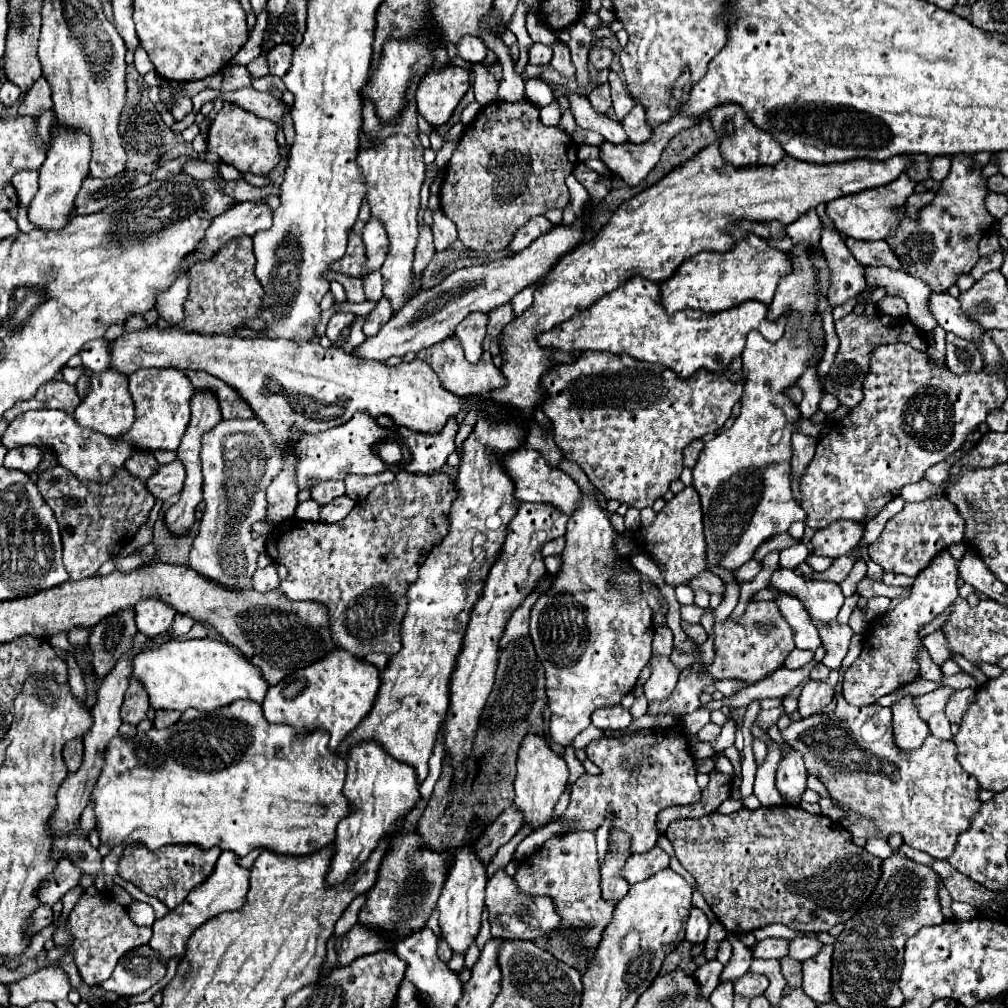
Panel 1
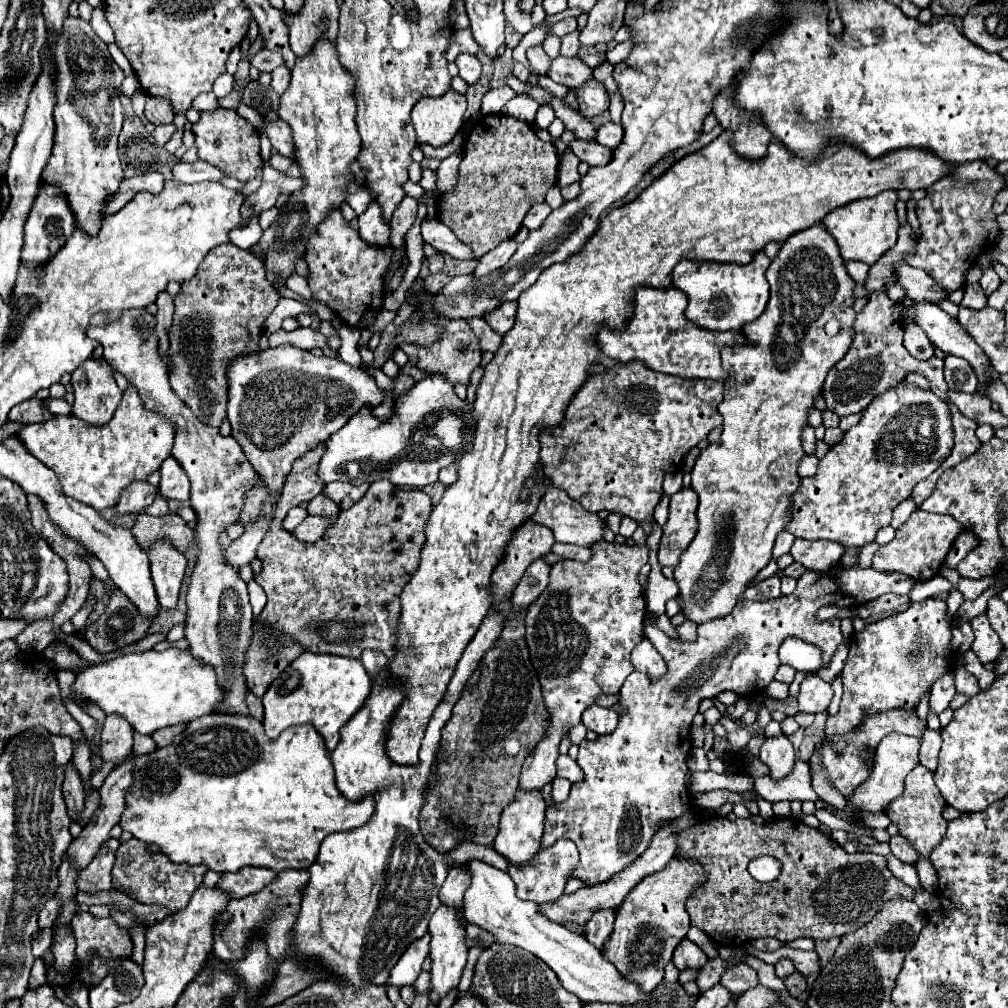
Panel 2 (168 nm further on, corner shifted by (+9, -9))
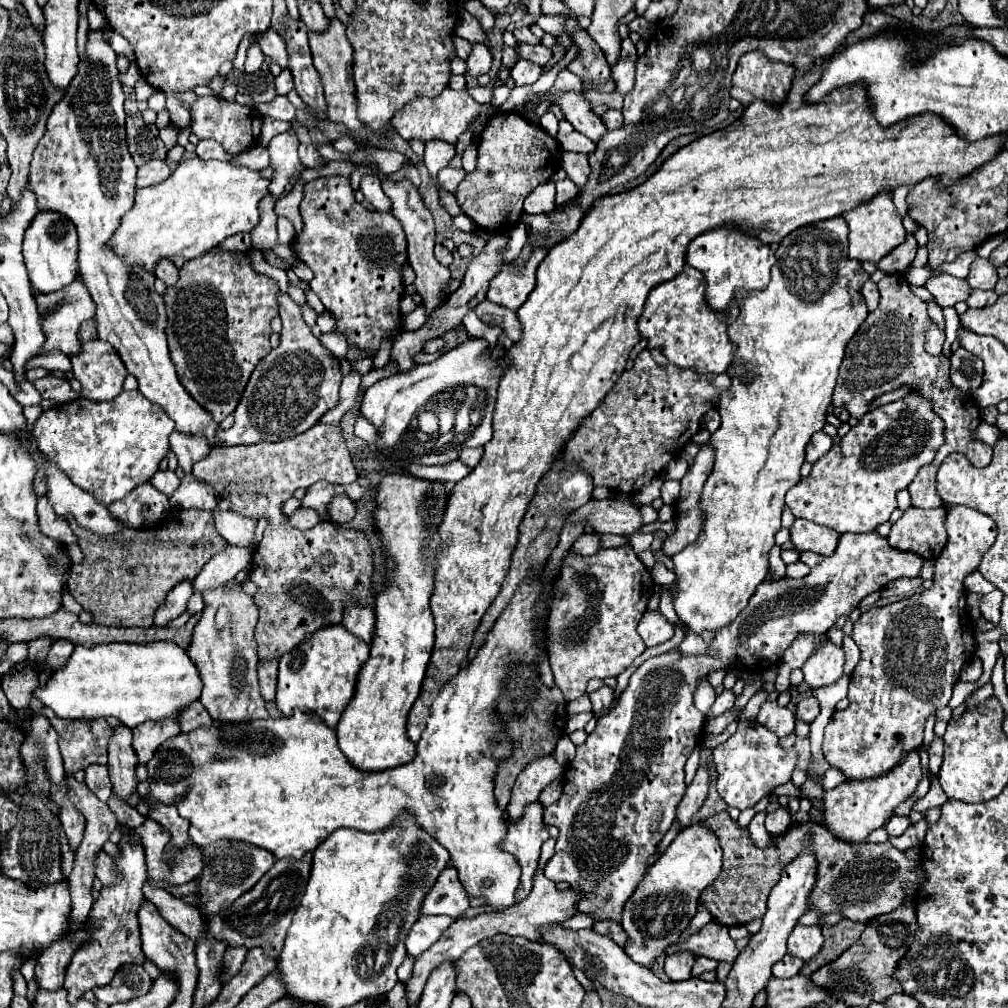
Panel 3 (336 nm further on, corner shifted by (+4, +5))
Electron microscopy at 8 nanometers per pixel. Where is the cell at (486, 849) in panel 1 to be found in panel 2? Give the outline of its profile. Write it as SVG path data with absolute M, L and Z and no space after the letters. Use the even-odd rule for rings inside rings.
M451 868L447 880L443 882L443 888L439 890L439 900L445 906L455 908L457 912L461 912L461 902L463 902L463 894L465 888L469 886L469 874L463 872L461 868Z

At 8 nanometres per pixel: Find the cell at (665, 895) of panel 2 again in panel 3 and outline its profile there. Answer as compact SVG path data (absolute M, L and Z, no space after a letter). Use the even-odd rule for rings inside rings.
M700 824L684 828L658 858L658 862L648 868L648 874L624 904L622 926L628 934L628 942L624 946L628 956L634 962L652 968L656 958L662 956L664 950L684 932L698 910L700 892L714 882L720 870L722 850L718 838Z

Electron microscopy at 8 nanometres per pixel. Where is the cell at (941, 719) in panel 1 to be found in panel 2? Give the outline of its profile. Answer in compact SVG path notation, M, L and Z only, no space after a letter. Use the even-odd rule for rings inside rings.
M927 730L921 738L921 750L919 750L919 760L921 764L935 772L937 768L937 756L939 756L939 748L941 748L941 734L939 732L933 732L933 730Z

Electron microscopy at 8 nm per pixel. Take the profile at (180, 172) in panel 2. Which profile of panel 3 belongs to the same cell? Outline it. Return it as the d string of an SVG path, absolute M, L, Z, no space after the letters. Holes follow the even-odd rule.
M254 146L252 150L242 152L240 156L232 156L228 162L232 166L246 166L250 170L262 170L262 168L270 166L270 162L268 162L268 150L264 146Z

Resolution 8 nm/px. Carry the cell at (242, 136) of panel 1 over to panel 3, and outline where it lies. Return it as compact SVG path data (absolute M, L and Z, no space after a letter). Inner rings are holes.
M206 96L206 98L198 98L198 102L192 104L192 132L200 140L204 138L216 140L232 156L242 154L244 150L252 148L258 142L260 128L262 128L260 112L248 106L242 106L238 102L228 102L216 96Z

